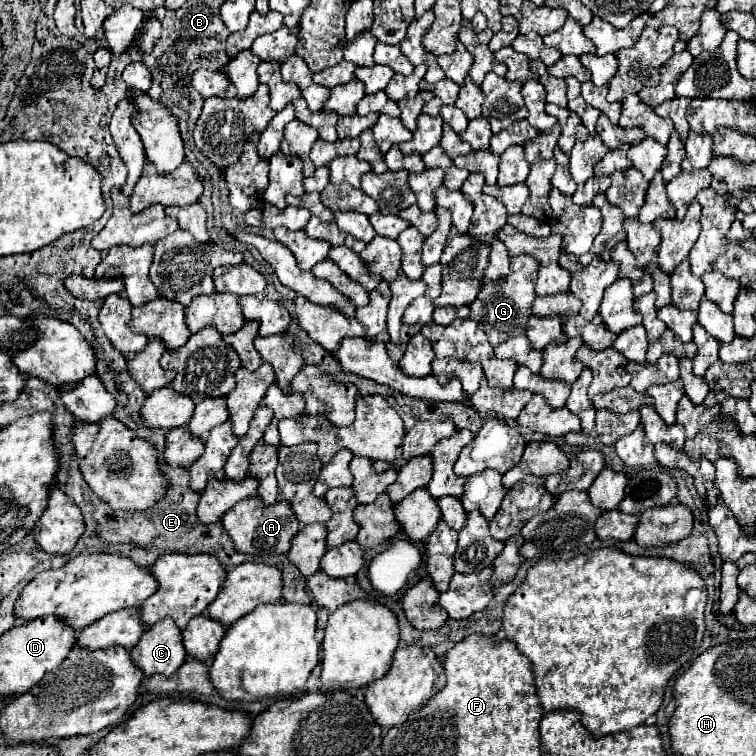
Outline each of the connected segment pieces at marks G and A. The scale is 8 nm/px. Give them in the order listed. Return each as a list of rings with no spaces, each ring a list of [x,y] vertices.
[[[528,254],[514,256],[514,258],[510,258],[510,274],[506,278],[500,278],[498,286],[494,282],[484,284],[478,298],[470,304],[470,318],[480,324],[480,330],[486,332],[492,346],[502,344],[512,336],[524,334],[526,318],[530,316],[530,308],[532,308],[532,298],[536,298],[536,294],[534,294],[536,274],[538,274],[536,258],[532,258]]]
[[[250,496],[250,498],[238,502],[236,506],[232,506],[224,514],[222,522],[224,522],[224,528],[228,530],[228,534],[232,536],[236,550],[240,550],[242,554],[252,554],[252,556],[262,556],[262,558],[286,554],[290,550],[292,538],[300,530],[300,522],[296,520],[296,514],[286,500],[276,502],[272,506],[264,506],[258,496]]]

